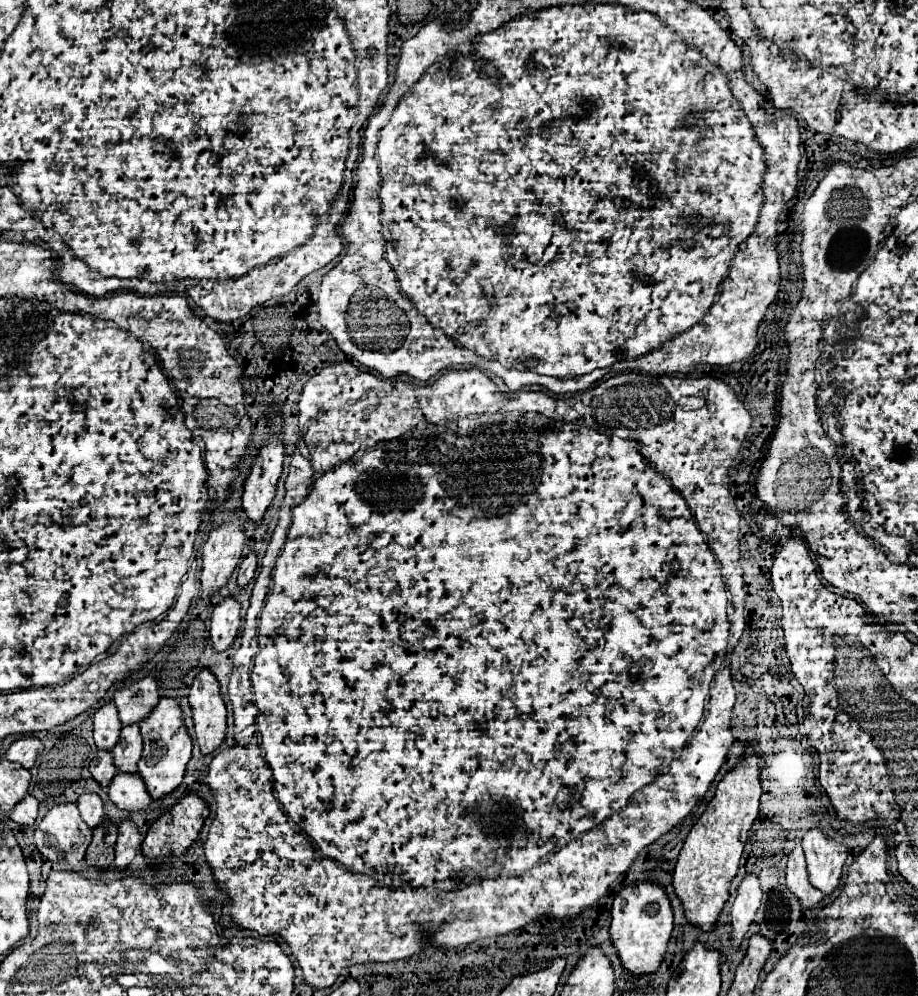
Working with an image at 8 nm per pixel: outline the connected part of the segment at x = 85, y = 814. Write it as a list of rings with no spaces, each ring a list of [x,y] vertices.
[[[84,793],[78,799],[78,809],[80,809],[80,815],[90,829],[96,829],[104,821],[102,799],[96,793]]]

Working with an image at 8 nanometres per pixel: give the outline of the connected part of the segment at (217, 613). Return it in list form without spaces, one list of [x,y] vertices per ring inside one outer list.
[[[226,597],[220,605],[214,607],[210,619],[210,639],[216,653],[228,651],[238,635],[240,627],[240,603],[232,597]]]

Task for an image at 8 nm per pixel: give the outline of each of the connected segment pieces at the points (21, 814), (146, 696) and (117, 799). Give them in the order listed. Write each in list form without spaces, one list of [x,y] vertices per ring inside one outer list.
[[[28,795],[28,799],[24,799],[22,803],[18,803],[18,807],[14,807],[14,811],[10,813],[10,819],[24,827],[32,827],[36,823],[36,817],[38,817],[38,801],[32,795]]]
[[[152,677],[132,681],[114,693],[114,705],[124,725],[140,723],[150,715],[150,709],[160,701],[158,687]]]
[[[118,773],[116,779],[112,779],[108,787],[108,795],[118,809],[124,809],[130,813],[146,811],[152,803],[150,793],[146,791],[146,785],[142,783],[142,779],[138,779],[138,775],[120,775]]]

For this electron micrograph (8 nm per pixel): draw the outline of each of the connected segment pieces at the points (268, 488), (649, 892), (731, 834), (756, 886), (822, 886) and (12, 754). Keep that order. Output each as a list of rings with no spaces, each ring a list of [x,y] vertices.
[[[270,443],[260,449],[252,465],[250,477],[246,479],[244,485],[242,511],[254,525],[262,523],[264,511],[268,509],[274,497],[276,481],[282,473],[282,461],[284,461],[284,447],[280,443]]]
[[[636,883],[624,887],[612,905],[610,939],[616,947],[622,967],[636,977],[654,973],[664,961],[672,933],[672,907],[664,889],[656,883]]]
[[[748,745],[746,755],[740,759],[738,767],[726,773],[726,777],[718,783],[714,799],[708,803],[704,815],[688,833],[688,839],[680,851],[674,869],[674,893],[682,901],[688,923],[702,931],[712,931],[716,927],[718,915],[730,897],[730,883],[736,877],[748,831],[758,815],[758,801],[762,795],[762,763],[764,759],[754,755],[752,747]]]
[[[748,875],[740,887],[736,901],[732,905],[732,947],[740,949],[748,927],[756,919],[756,911],[760,907],[762,891],[760,891],[760,879],[756,875]]]
[[[810,829],[802,839],[802,847],[810,885],[824,895],[832,895],[840,885],[842,867],[848,857],[846,847],[836,839],[828,839],[822,829]]]
[[[22,737],[10,745],[10,749],[6,751],[6,759],[20,763],[24,769],[30,769],[36,763],[38,751],[42,747],[42,741],[38,741],[36,737]]]

